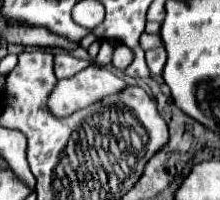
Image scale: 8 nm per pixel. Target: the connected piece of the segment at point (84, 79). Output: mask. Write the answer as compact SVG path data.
M91 64L73 78L57 82L49 96L49 110L55 116L67 116L109 94L123 90L125 86L127 84L109 68Z

